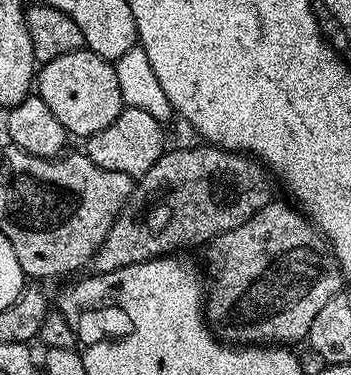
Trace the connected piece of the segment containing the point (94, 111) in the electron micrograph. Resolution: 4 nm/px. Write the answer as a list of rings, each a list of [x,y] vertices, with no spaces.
[[[87,47],[43,62],[38,69],[38,87],[39,83],[38,96],[73,138],[86,139],[102,127],[110,127],[126,107],[115,64]]]

